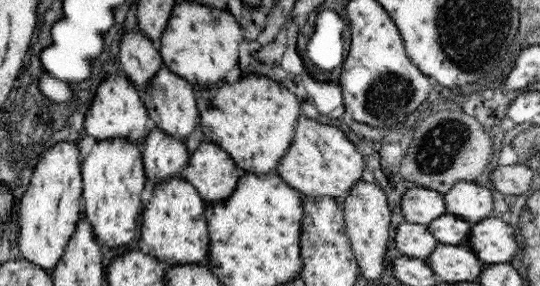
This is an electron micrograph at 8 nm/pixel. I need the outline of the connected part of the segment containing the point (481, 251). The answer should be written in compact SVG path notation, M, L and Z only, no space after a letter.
M497 216L472 225L469 248L485 265L510 263L518 253L512 227Z

